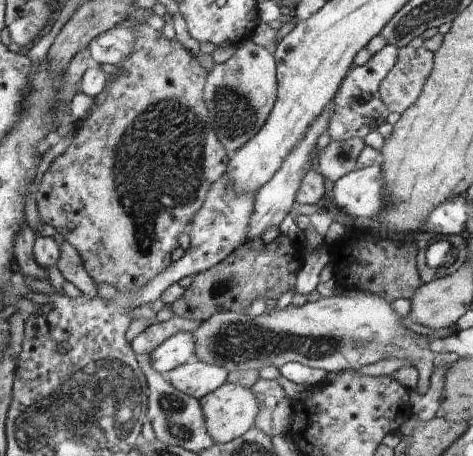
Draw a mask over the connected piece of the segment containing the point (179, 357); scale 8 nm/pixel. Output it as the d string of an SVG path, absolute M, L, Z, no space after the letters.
M182 331L171 336L158 349L149 354L152 368L166 374L168 371L194 360L196 352L195 338L189 331Z

